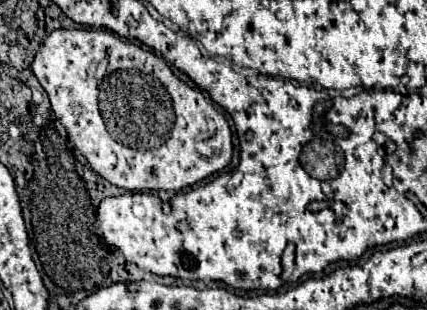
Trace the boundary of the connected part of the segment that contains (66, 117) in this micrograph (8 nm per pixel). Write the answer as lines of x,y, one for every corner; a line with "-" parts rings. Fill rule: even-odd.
56,29
32,61
32,71
48,93
52,111
66,127
70,141
86,157
90,167
116,187
126,191
186,189
220,169
232,159
232,133
220,109
206,101
200,89
180,81
166,61
144,51
106,29
-
134,69
134,73
114,73

